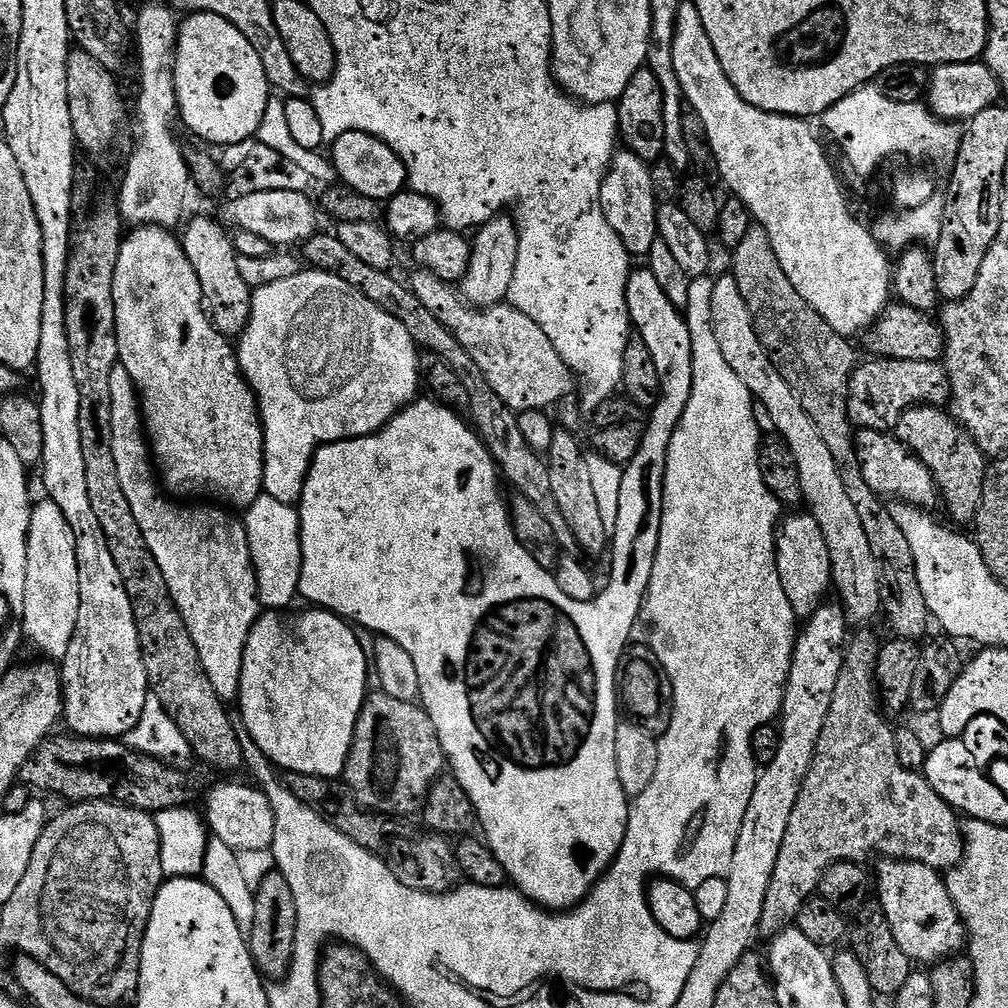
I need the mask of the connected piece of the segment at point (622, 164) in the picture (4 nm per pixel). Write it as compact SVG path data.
M627 150L617 151L602 182L600 201L602 214L606 214L606 222L610 222L610 230L622 238L622 246L626 246L629 257L648 257L660 234L658 205L654 198L654 179L651 178L649 161Z

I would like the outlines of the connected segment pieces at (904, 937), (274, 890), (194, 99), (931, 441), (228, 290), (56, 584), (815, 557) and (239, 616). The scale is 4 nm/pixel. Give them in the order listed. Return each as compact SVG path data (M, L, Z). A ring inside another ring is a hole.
M913 860L879 861L880 869L874 872L874 892L878 903L894 930L898 946L917 965L932 966L957 955L965 947L964 919L958 914L948 893L945 877L937 869ZM928 964L928 965L924 965Z
M276 868L266 874L254 894L254 919L248 933L251 956L261 975L268 978L280 978L288 971L293 958L294 938L297 936L297 902L294 901L289 882Z
M194 12L183 17L180 25L180 33L176 42L176 69L174 70L174 78L176 79L176 97L178 98L179 119L197 136L200 140L205 140L208 144L240 144L243 140L251 141L257 135L259 124L266 114L267 102L270 97L270 85L266 78L266 70L262 70L262 58L258 58L254 46L250 46L250 41L246 38L246 34L242 34L242 30L238 30L238 26L234 26L230 22L226 22L226 18L218 18L218 14L213 12Z
M917 406L898 418L894 434L932 471L939 499L948 503L949 510L960 520L975 521L990 464L956 417L940 406Z
M196 216L192 221L190 220L183 225L185 228L182 243L186 258L190 260L190 266L194 268L194 274L198 274L198 286L202 286L206 311L212 325L223 336L239 338L248 325L253 289L249 288L238 270L235 239L219 219L216 221L208 216Z
M47 498L41 500L41 504L33 503L28 527L22 632L27 643L29 640L44 655L41 657L60 662L63 661L66 650L70 648L74 626L78 626L78 550L74 542L74 530L70 530L70 522L66 522L66 514L58 510L54 501Z
M801 510L781 519L776 529L776 565L782 590L786 590L786 598L790 598L794 614L798 618L813 616L825 603L827 596L824 595L833 587L832 563L826 538L822 538L822 529L807 511Z
M118 362L114 370L110 370L110 406L114 467L118 469L122 494L126 494L126 502L130 502L138 530L142 530L142 538L146 538L146 546L150 546L150 554L154 554L162 578L166 578L166 586L174 606L182 614L186 630L190 630L190 638L194 638L210 686L214 686L221 700L235 701L240 695L246 638L262 615L260 591L243 519L236 517L235 520L231 511L220 506L177 502L165 495L158 483L154 457L146 439L140 397L130 374L126 374Z

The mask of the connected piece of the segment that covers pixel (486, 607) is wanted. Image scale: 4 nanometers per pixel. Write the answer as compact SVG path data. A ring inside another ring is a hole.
M420 398L409 404L386 427L379 428L374 434L340 440L337 444L324 444L312 455L312 465L298 501L302 542L299 595L305 596L309 605L333 612L361 629L369 628L377 632L377 637L398 642L398 646L414 658L420 687L419 703L434 722L451 775L456 777L462 790L466 790L476 811L479 831L484 831L483 839L494 858L502 862L511 887L541 908L575 908L591 894L605 870L616 861L628 829L630 798L622 790L622 782L618 782L618 762L614 754L614 734L618 723L616 672L620 669L624 649L633 639L632 627L636 619L641 619L650 574L654 574L654 558L658 554L658 538L662 534L664 480L650 478L646 464L634 462L636 512L622 510L618 514L616 532L620 541L612 556L612 577L608 580L608 588L601 587L593 600L574 602L574 598L566 598L566 594L558 590L555 575L537 562L516 537L509 501L506 496L504 500L500 493L502 477L483 440L469 427L461 413L435 398L427 399Z

